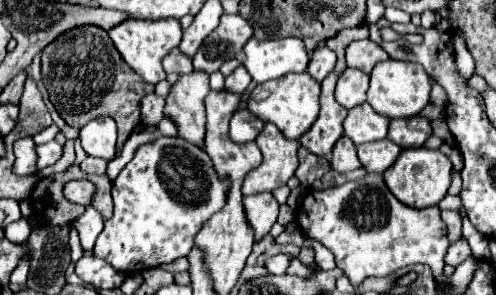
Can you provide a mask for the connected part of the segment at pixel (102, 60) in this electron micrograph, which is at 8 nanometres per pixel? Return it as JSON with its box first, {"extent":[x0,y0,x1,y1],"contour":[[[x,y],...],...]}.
{"extent":[42,25,154,151],"contour":[[[94,25],[70,29],[52,41],[42,51],[42,75],[52,105],[68,125],[82,129],[96,117],[112,117],[118,125],[118,151],[140,123],[140,99],[154,93],[154,85],[142,81],[138,73],[124,63],[110,35]]]}

